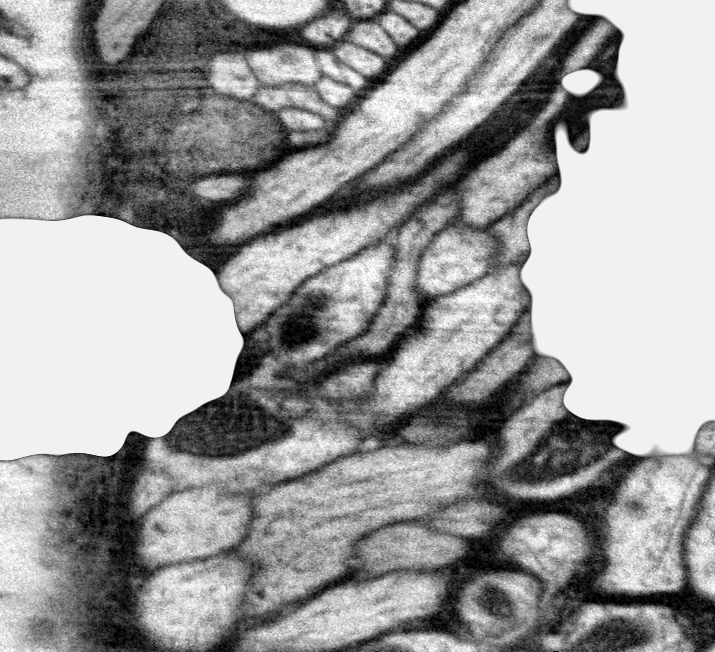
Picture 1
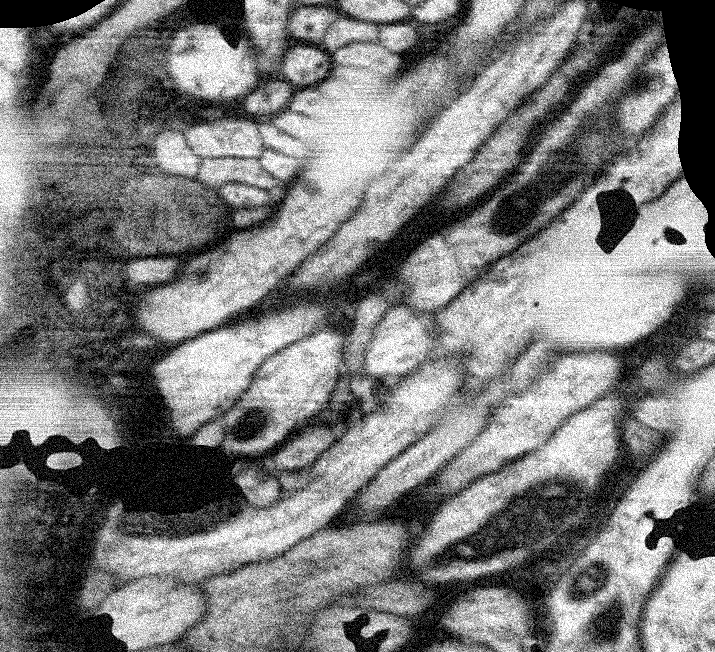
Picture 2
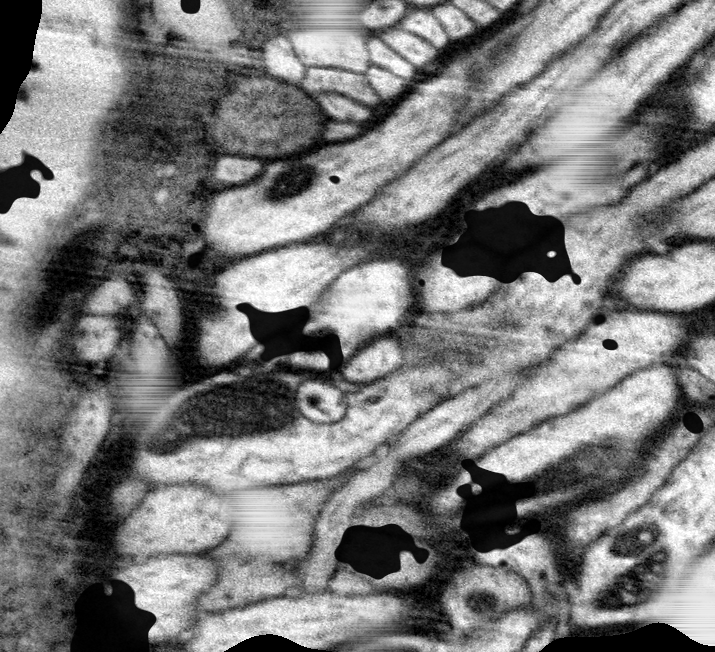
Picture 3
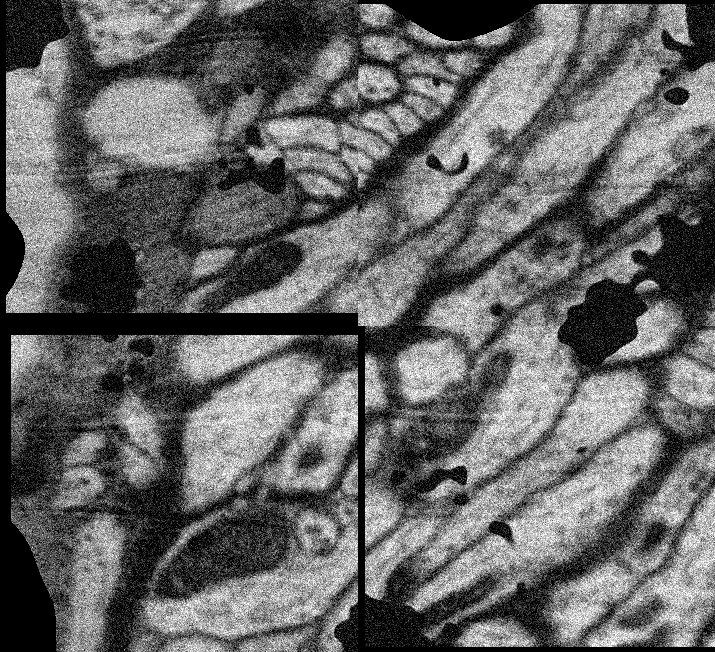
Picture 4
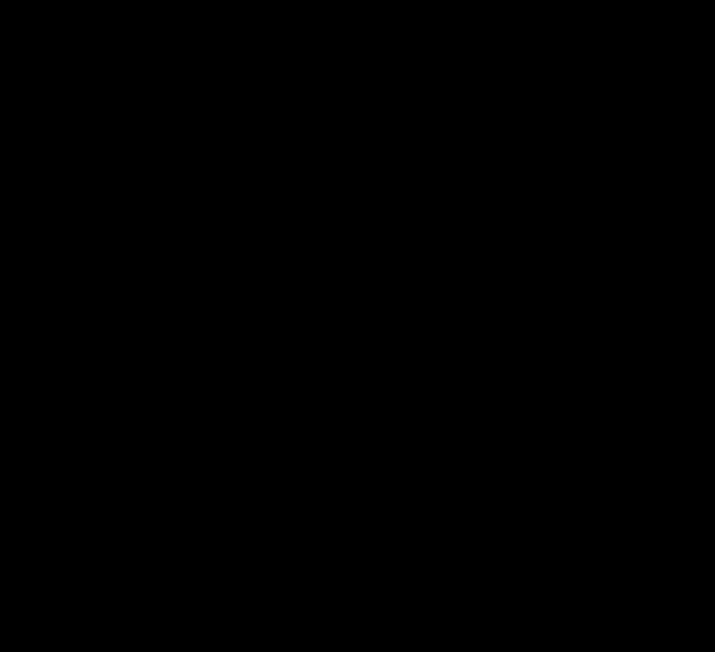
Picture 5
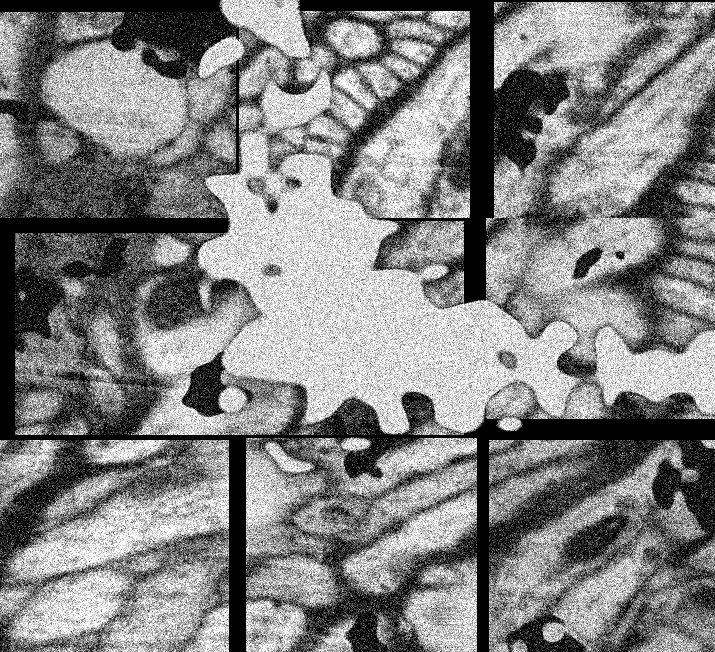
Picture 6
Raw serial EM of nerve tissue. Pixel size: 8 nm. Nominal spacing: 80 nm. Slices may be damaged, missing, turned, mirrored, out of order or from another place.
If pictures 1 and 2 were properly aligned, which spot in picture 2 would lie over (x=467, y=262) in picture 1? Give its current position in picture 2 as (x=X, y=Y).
(x=430, y=334)

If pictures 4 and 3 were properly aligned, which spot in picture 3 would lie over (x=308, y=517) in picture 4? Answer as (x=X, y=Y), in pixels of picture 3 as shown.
(x=313, y=391)

